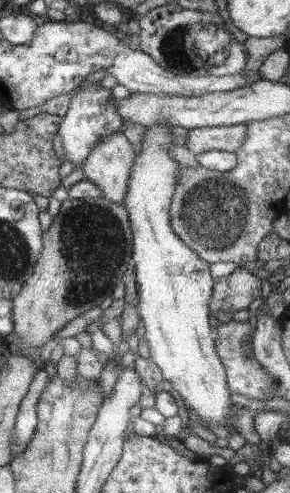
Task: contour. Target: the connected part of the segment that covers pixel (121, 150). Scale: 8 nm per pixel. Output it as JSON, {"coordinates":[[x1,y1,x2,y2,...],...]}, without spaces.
{"coordinates":[[119,130,100,139,81,169,85,178,100,189,103,198,124,206,136,157,132,144]]}

